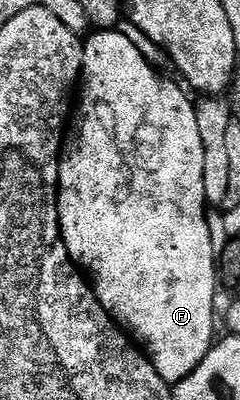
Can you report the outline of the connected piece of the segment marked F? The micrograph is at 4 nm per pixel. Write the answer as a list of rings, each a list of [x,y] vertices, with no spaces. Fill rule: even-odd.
[[[97,31],[88,40],[83,45],[85,54],[79,82],[81,106],[78,109],[76,106],[75,109],[77,126],[74,129],[72,126],[64,142],[57,184],[61,238],[67,247],[69,258],[87,274],[99,303],[109,312],[110,317],[140,346],[145,356],[152,361],[155,371],[159,371],[161,378],[176,383],[191,375],[215,344],[213,304],[217,301],[217,289],[219,290],[219,261],[212,253],[211,232],[205,217],[207,206],[203,195],[203,142],[199,139],[199,126],[195,123],[195,105],[192,100],[189,102],[190,94],[180,84],[177,86],[175,82],[168,81],[165,75],[149,65],[127,36],[118,31]]]

